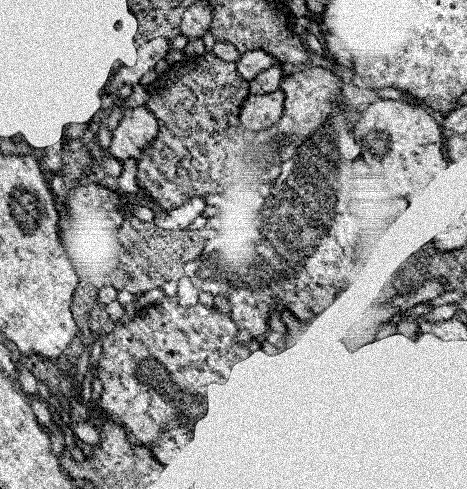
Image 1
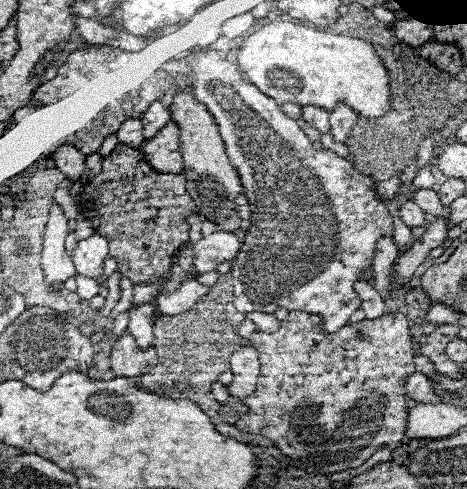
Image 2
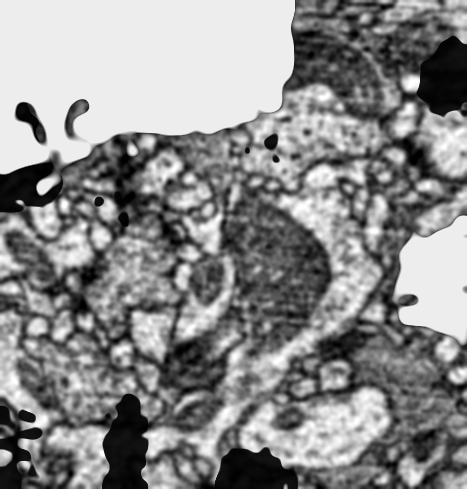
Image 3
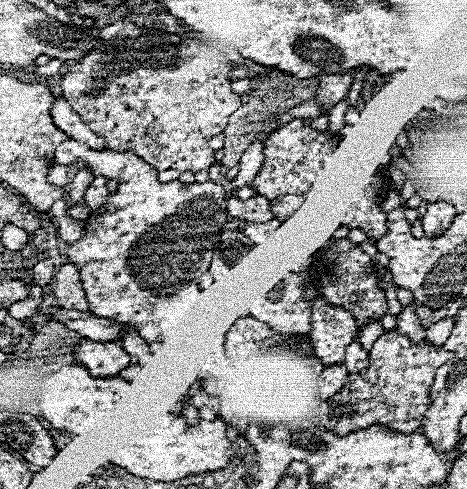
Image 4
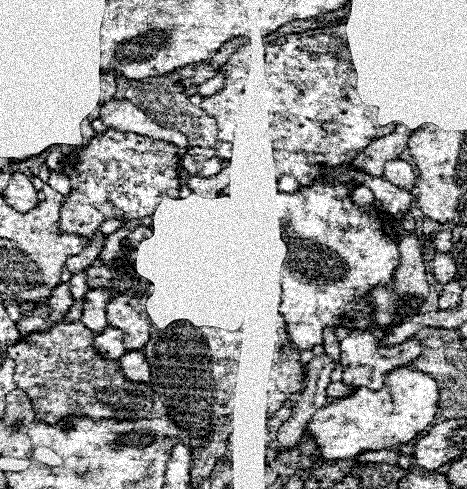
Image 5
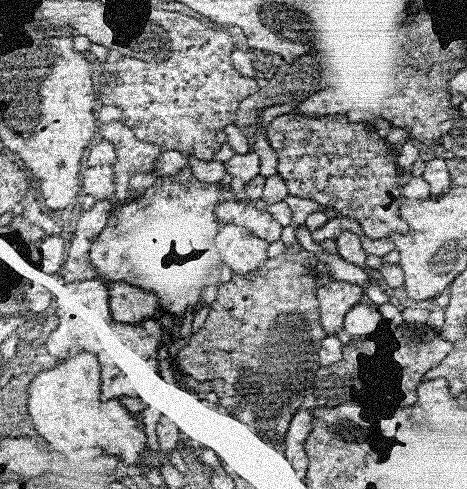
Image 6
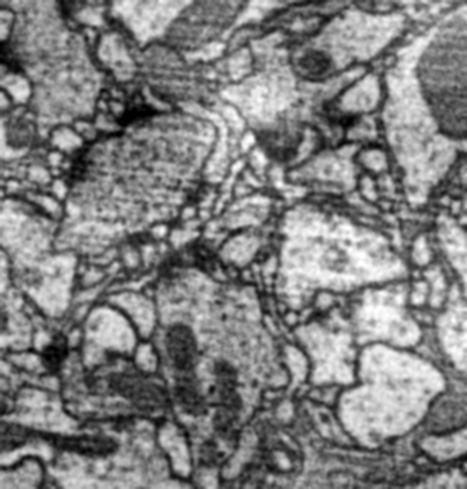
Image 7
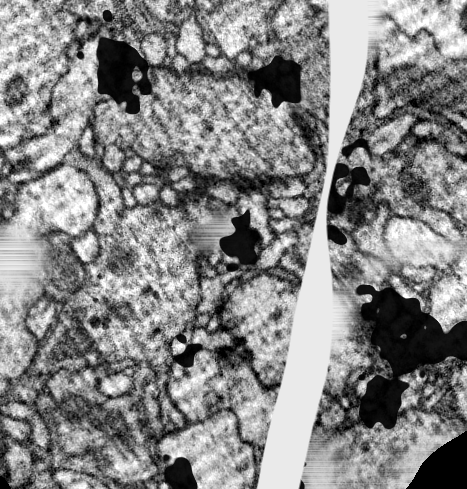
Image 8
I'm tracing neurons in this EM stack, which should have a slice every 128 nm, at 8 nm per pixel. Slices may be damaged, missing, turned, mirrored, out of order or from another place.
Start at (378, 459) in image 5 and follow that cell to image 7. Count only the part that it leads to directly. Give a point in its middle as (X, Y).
(322, 418)

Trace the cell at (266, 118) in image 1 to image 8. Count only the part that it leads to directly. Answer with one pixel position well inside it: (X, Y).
(110, 203)

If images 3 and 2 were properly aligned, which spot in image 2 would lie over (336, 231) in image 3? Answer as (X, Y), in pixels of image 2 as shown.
(348, 277)

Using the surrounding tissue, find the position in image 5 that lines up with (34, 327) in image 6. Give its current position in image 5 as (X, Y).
(453, 323)

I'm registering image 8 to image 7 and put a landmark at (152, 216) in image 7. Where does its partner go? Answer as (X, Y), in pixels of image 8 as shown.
(187, 163)

